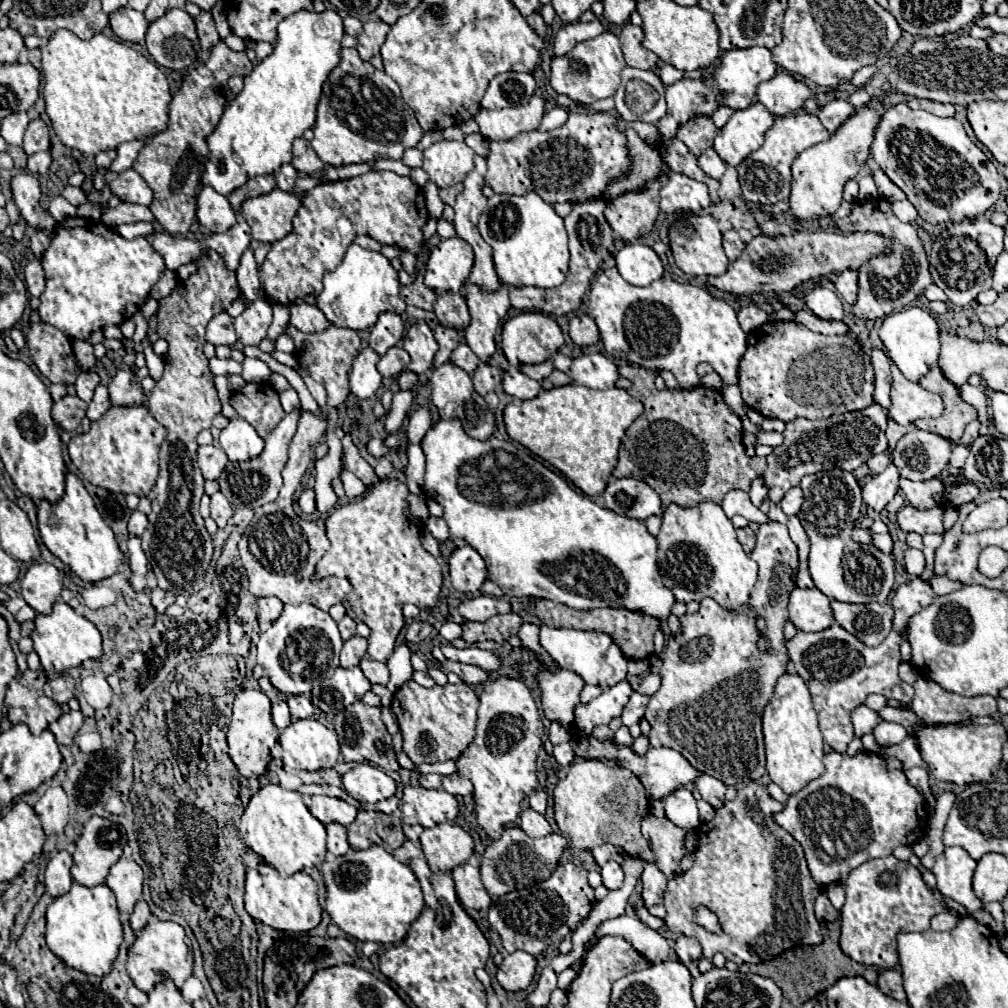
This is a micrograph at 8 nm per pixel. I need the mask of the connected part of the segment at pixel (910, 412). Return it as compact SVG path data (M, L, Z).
M892 364L892 406L888 410L890 418L898 424L908 426L922 416L940 416L944 412L944 404L938 394L924 390L920 384L910 382Z

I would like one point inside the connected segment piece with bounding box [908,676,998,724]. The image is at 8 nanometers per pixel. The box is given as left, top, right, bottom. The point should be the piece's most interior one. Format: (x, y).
(931, 702)

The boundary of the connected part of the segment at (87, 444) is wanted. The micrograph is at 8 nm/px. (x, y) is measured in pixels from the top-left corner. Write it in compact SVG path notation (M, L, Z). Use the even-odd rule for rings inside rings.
M146 404L112 406L100 420L90 424L90 430L72 436L68 454L80 474L98 488L120 494L148 496L158 478L158 450L168 430L150 414Z

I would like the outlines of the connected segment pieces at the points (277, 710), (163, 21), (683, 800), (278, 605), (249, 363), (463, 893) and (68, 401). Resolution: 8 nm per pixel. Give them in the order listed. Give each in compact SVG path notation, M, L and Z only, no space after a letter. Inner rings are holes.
M274 702L272 704L272 720L280 730L290 724L290 712L288 712L286 702Z
M176 8L154 20L146 30L146 48L160 66L182 70L194 64L200 54L200 42L192 16Z
M678 788L672 794L668 794L664 798L664 806L666 806L666 816L668 820L672 820L676 826L692 832L700 826L698 820L698 808L696 808L696 800L692 796L690 790L686 788Z
M260 598L258 606L258 622L274 622L284 608L284 604L278 598Z
M244 358L244 362L242 362L242 378L246 380L246 382L256 382L256 384L266 384L268 380L270 380L270 374L272 374L272 370L268 368L268 364L266 362L262 362L262 360L258 360L258 358Z
M466 862L456 866L452 870L452 880L462 906L474 908L474 910L490 908L492 900L480 882L480 868L476 866L476 862Z
M64 396L52 406L52 418L62 432L72 432L80 426L80 420L86 414L86 402L78 396Z

